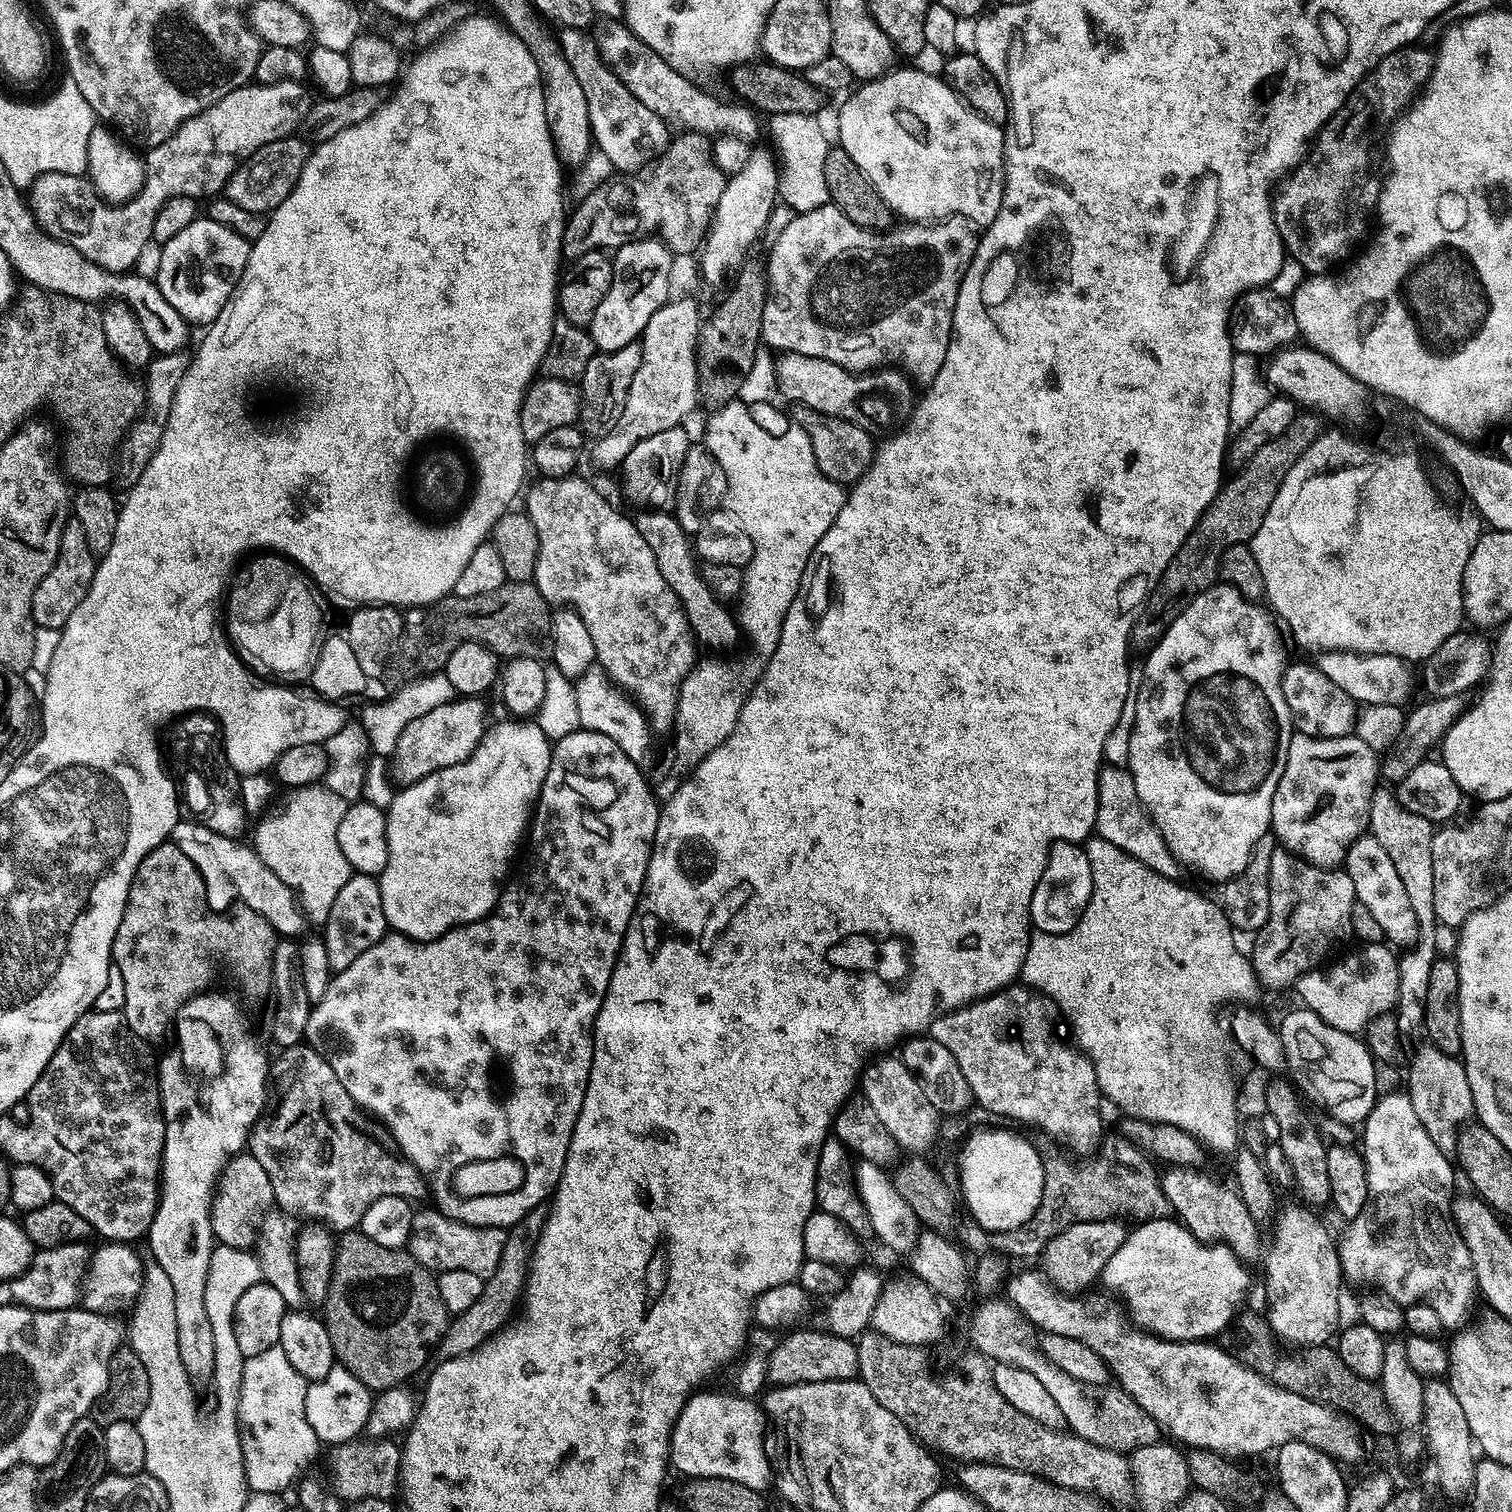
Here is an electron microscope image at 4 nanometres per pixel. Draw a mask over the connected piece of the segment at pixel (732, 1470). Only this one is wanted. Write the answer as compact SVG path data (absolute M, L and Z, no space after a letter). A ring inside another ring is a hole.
M700 1392L688 1400L669 1435L669 1465L686 1478L722 1478L762 1492L772 1482L765 1450L760 1446L762 1422L759 1405L733 1393ZM756 1403L756 1405L754 1404Z

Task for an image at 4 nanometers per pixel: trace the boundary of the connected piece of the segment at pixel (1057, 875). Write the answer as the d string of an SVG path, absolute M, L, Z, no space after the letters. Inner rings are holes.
M1058 842L1048 851L1046 870L1042 870L1042 878L1038 878L1038 886L1034 886L1028 911L1031 927L1035 931L1050 934L1069 932L1080 920L1091 897L1092 875L1087 851L1080 844Z

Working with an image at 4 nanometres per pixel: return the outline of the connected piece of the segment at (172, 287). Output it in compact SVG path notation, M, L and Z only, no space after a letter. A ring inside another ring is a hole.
M197 218L159 249L160 265L154 279L162 290L162 298L166 298L189 325L211 324L236 291L251 249L250 241L234 234L234 230L226 230L226 226L218 226L218 222L207 218Z

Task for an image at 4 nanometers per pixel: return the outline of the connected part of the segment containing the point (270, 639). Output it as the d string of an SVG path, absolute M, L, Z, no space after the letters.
M256 554L252 558L236 577L231 577L232 589L226 592L228 643L257 676L289 686L303 685L312 672L314 653L322 636L321 597L312 581L287 556Z

